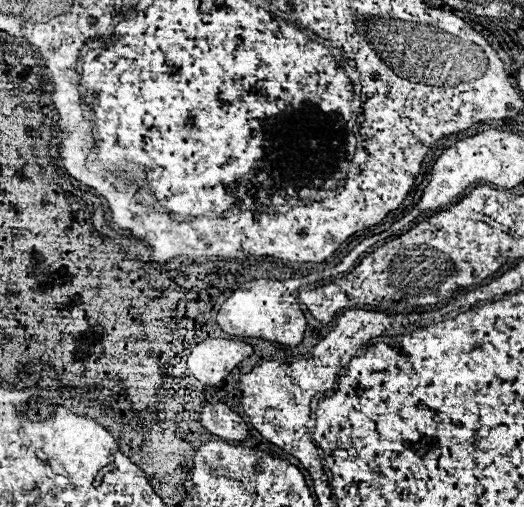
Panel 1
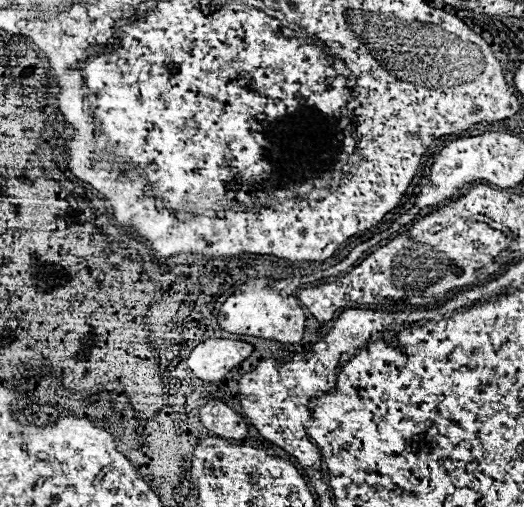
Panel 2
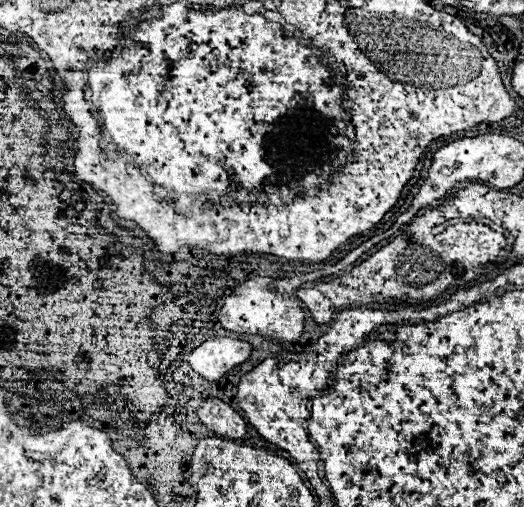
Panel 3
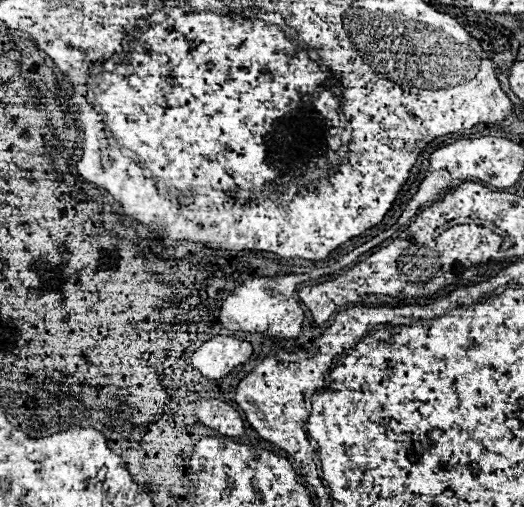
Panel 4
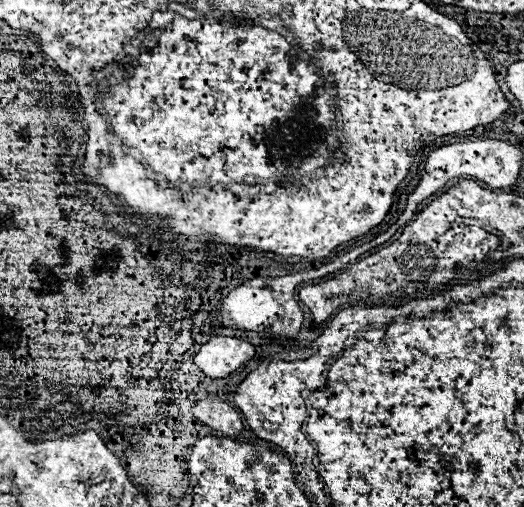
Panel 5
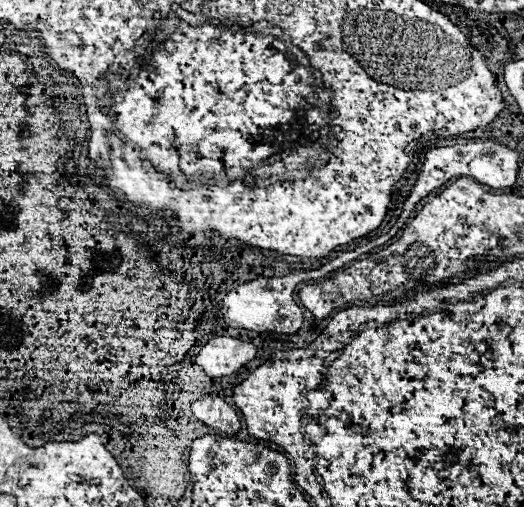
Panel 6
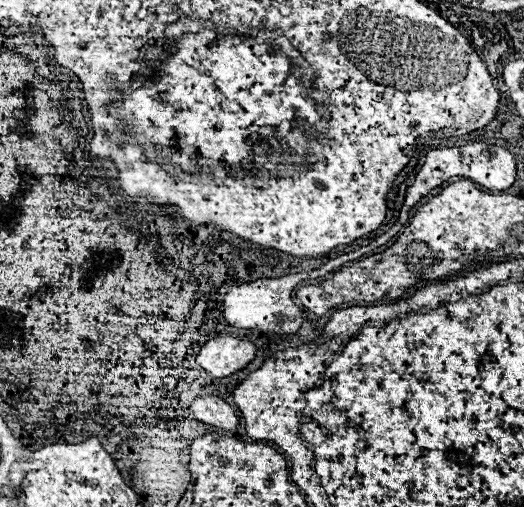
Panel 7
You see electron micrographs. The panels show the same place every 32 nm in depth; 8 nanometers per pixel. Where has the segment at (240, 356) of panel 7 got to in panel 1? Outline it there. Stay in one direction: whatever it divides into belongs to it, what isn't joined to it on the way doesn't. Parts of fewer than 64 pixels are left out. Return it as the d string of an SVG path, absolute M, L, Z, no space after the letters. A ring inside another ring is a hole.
M208 338L194 346L188 356L188 368L202 384L218 386L244 358L252 356L254 348L244 342Z

